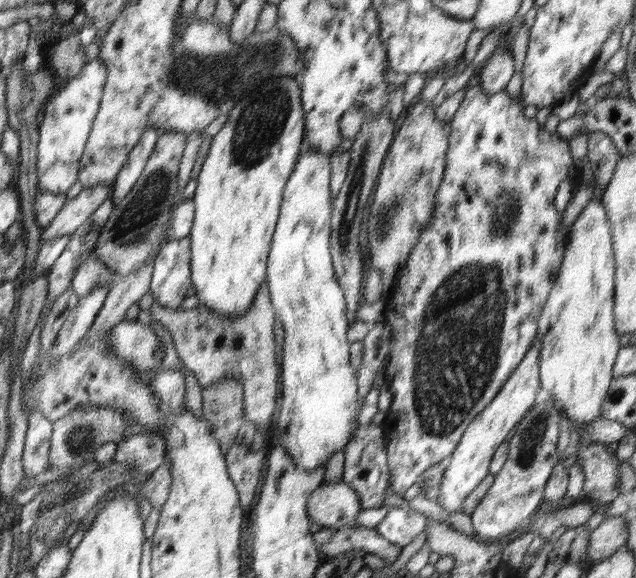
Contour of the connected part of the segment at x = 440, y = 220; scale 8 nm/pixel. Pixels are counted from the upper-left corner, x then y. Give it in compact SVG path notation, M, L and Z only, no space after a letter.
M473 82L466 91L461 106L450 120L451 135L446 151L445 175L436 193L434 214L429 229L425 229L419 235L417 245L411 248L394 287L394 293L385 303L385 321L391 323L392 343L383 377L393 398L388 409L388 417L382 421L381 427L388 440L389 478L392 479L391 485L394 492L400 497L413 483L420 481L420 475L426 469L449 459L471 420L491 403L533 345L538 330L538 319L559 275L567 243L565 235L561 233L562 216L557 213L553 201L561 181L572 176L574 172L574 162L568 141L546 132L544 125L539 125L535 118L528 119L521 105L515 101L515 98L509 97L505 90L489 95L483 92L480 85Z

